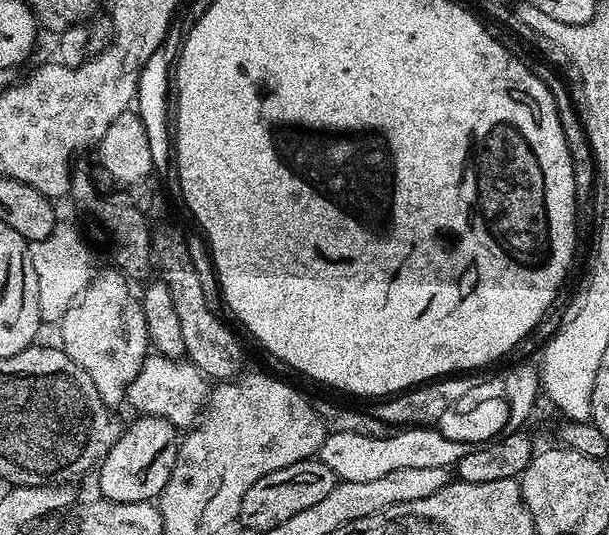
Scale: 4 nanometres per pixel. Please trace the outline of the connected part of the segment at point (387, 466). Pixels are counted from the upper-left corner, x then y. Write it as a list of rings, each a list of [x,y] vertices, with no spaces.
[[[407,426],[392,434],[392,438],[364,438],[364,434],[331,431],[320,446],[317,459],[328,466],[339,481],[369,482],[372,478],[381,478],[383,474],[404,470],[408,466],[450,468],[476,447],[475,441],[453,440],[438,430],[434,426]]]

